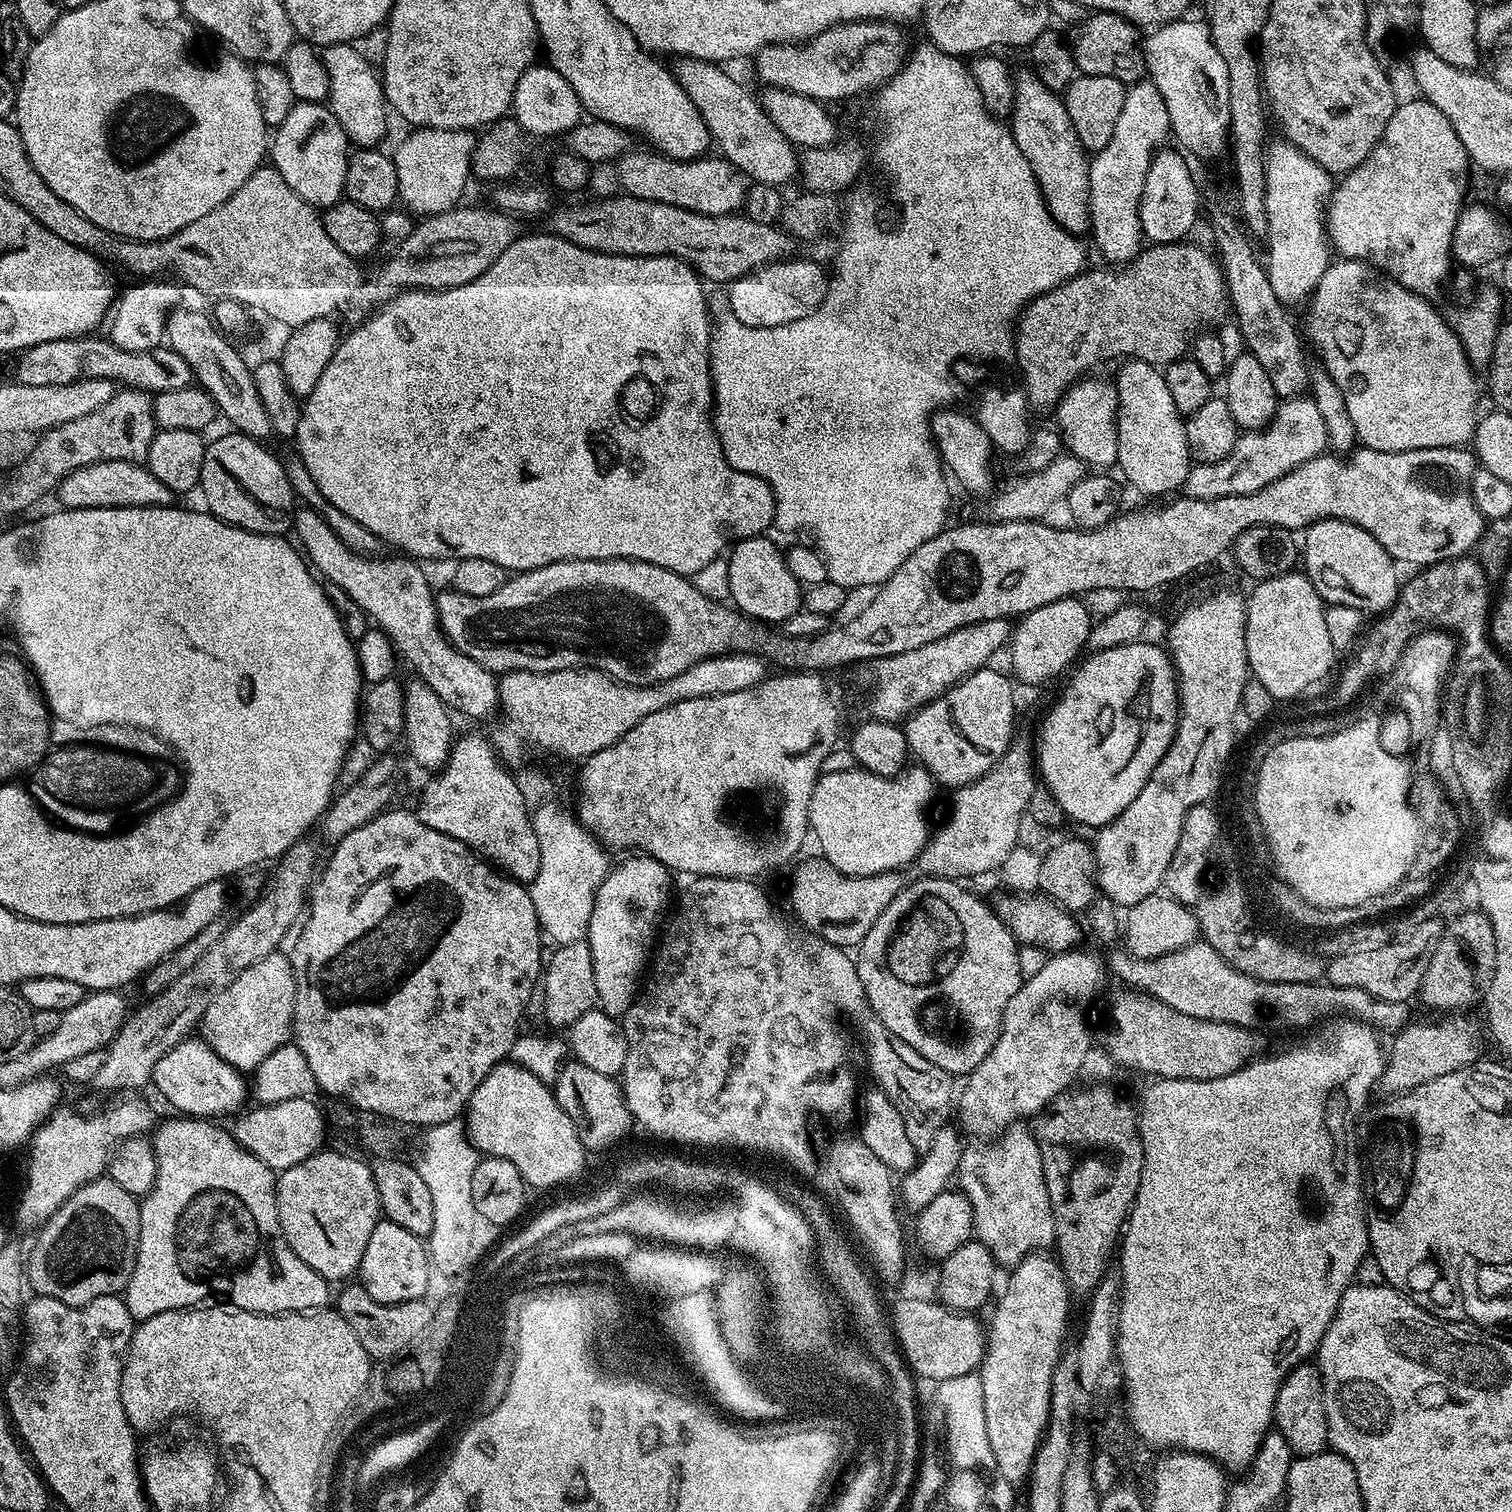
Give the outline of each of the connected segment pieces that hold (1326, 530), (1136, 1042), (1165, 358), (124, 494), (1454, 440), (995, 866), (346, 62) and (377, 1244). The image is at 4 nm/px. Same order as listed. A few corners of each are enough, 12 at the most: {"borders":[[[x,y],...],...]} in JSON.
{"borders":[[[1319,520],[1302,571],[1325,605],[1391,608],[1397,561],[1362,526]],[[1139,990],[1112,996],[1102,1047],[1165,1080],[1234,1074],[1255,1031],[1178,1014]],[[1153,244],[1028,303],[1014,360],[1051,413],[1095,364],[1157,366],[1230,316],[1221,261]],[[98,462],[60,479],[66,508],[158,508],[174,493],[144,464]],[[1337,259],[1308,336],[1357,441],[1474,437],[1478,386],[1425,297]],[[1017,735],[915,864],[846,876],[795,865],[788,900],[845,950],[921,878],[968,882],[1018,847],[1038,765]],[[354,44],[327,45],[328,106],[349,141],[386,132],[383,81]],[[380,1218],[358,1271],[370,1298],[427,1297],[425,1241]]]}

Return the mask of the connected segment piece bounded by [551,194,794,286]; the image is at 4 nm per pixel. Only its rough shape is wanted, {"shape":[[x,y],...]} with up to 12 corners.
{"shape":[[627,194],[551,231],[607,256],[673,256],[727,286],[793,255],[743,214]]}

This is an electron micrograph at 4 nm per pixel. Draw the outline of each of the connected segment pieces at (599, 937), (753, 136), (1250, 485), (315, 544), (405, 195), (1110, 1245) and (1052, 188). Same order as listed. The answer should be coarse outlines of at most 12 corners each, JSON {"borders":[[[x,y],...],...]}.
{"borders":[[[615,865],[586,937],[599,1011],[636,1001],[670,908],[670,869]],[[719,63],[672,76],[749,181],[797,179],[797,149]],[[1307,395],[1279,401],[1265,428],[1222,462],[1193,463],[1189,500],[1254,494],[1325,455]],[[295,509],[309,565],[387,632],[449,710],[484,720],[497,677],[444,637],[419,563],[343,544]],[[417,127],[394,151],[398,200],[420,218],[457,207],[477,133]],[[1107,1083],[1035,1121],[1073,1297],[1109,1275],[1142,1178],[1137,1109]],[[1014,79],[1014,142],[1050,215],[1092,222],[1089,153],[1057,93]]]}

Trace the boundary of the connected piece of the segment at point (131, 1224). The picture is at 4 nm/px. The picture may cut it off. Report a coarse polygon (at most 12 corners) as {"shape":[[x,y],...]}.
{"shape":[[83,1184],[35,1233],[35,1295],[81,1308],[134,1274],[140,1200]]}

